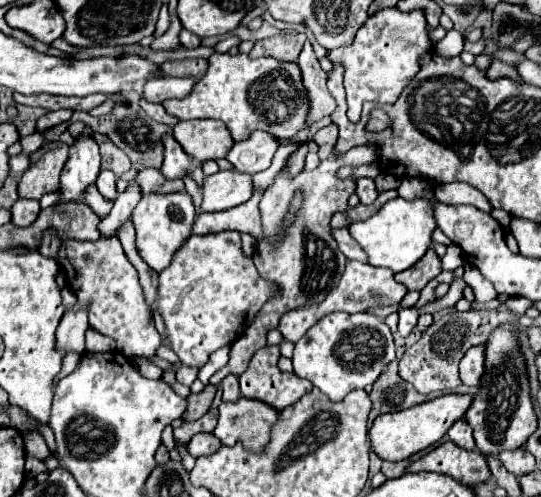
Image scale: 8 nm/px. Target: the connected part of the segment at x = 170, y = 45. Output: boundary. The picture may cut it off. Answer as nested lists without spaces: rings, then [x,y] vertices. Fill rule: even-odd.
[[[172,16],[172,24],[168,28],[168,32],[156,40],[152,40],[150,48],[152,50],[178,50],[180,42],[178,42],[178,32],[182,30],[182,24],[178,22],[176,16]]]

